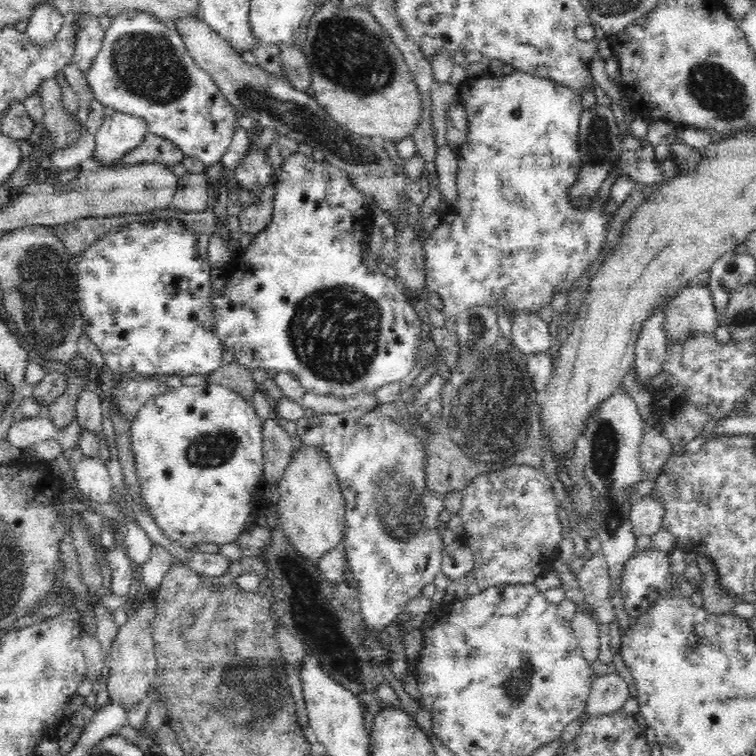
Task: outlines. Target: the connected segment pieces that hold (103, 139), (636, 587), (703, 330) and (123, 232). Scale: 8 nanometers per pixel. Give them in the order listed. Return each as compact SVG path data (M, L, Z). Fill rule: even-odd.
M126 112L104 116L96 135L94 149L88 166L92 168L122 167L127 156L144 143L147 122L140 116Z
M656 548L641 549L629 560L623 576L620 592L624 602L624 611L635 623L638 619L647 618L660 599L690 599L696 592L703 592L705 581L690 582L683 572L675 572L671 553Z
M691 284L689 287L682 288L677 296L670 299L664 306L664 336L668 342L668 350L672 347L683 347L684 343L690 343L692 339L712 337L716 328L721 323L721 318L714 310L714 303L707 285Z
M146 212L135 214L137 220L128 222L121 230L110 232L96 240L88 248L85 248L81 254L81 261L77 263L78 273L78 299L84 319L85 332L91 341L97 345L97 348L103 354L103 358L107 363L107 375L116 378L119 375L130 374L130 372L138 372L140 376L149 377L150 375L169 375L178 374L179 376L188 376L189 374L208 374L209 372L218 370L224 364L224 352L227 345L224 344L222 337L219 336L218 320L219 314L216 314L216 306L214 306L214 290L212 290L212 280L210 280L210 270L212 265L206 262L198 254L198 233L184 221L181 216L168 217L161 214L153 214Z

